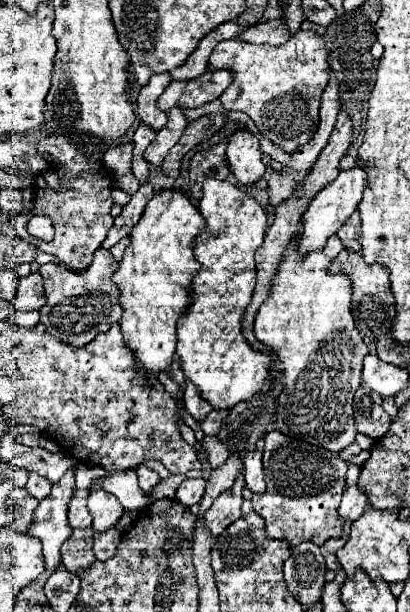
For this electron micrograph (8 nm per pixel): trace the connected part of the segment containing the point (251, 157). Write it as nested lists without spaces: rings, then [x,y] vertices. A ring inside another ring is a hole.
[[[240,129],[236,131],[226,149],[226,159],[230,171],[236,175],[240,183],[256,183],[262,175],[266,165],[262,163],[262,151],[260,151],[260,141],[254,133]]]

